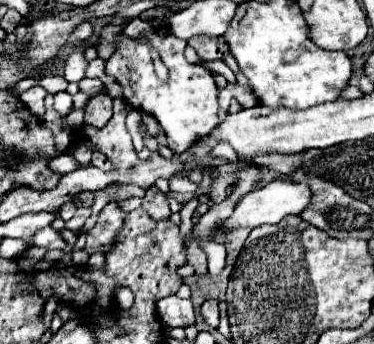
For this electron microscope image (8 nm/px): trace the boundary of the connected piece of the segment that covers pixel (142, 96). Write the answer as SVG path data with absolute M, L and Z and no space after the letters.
M159 27L159 55L169 69L169 81L161 83L155 77L153 61L149 55L149 47L139 37L139 41L119 41L119 33L115 35L115 51L105 61L105 73L113 77L121 89L125 101L135 107L151 113L163 127L169 147L173 153L183 153L195 139L211 133L219 125L219 105L217 95L219 87L213 81L211 73L205 67L189 65L183 57L187 47L185 39L175 37L169 27Z

